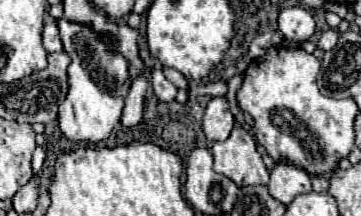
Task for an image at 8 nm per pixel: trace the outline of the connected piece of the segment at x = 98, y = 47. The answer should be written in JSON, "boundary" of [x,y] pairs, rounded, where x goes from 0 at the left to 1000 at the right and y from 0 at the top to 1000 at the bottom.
{"boundary":[[[163,88],[158,116],[175,227],[197,264],[186,319],[191,421],[180,468],[163,486],[163,588],[197,653],[291,653],[307,597],[330,569],[341,468],[357,431],[363,356],[352,273],[324,236],[324,190],[307,162],[280,171],[247,116],[186,88]]]}

